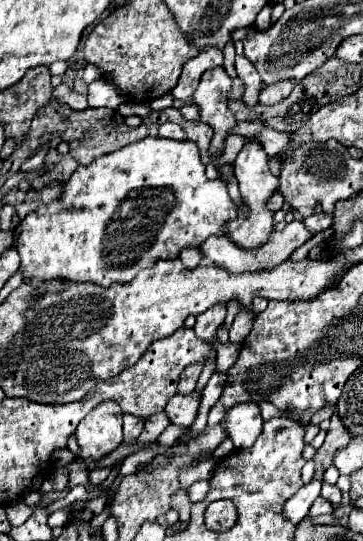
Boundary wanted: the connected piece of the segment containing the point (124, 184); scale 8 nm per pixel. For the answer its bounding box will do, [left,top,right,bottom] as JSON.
[17,136,237,288]

